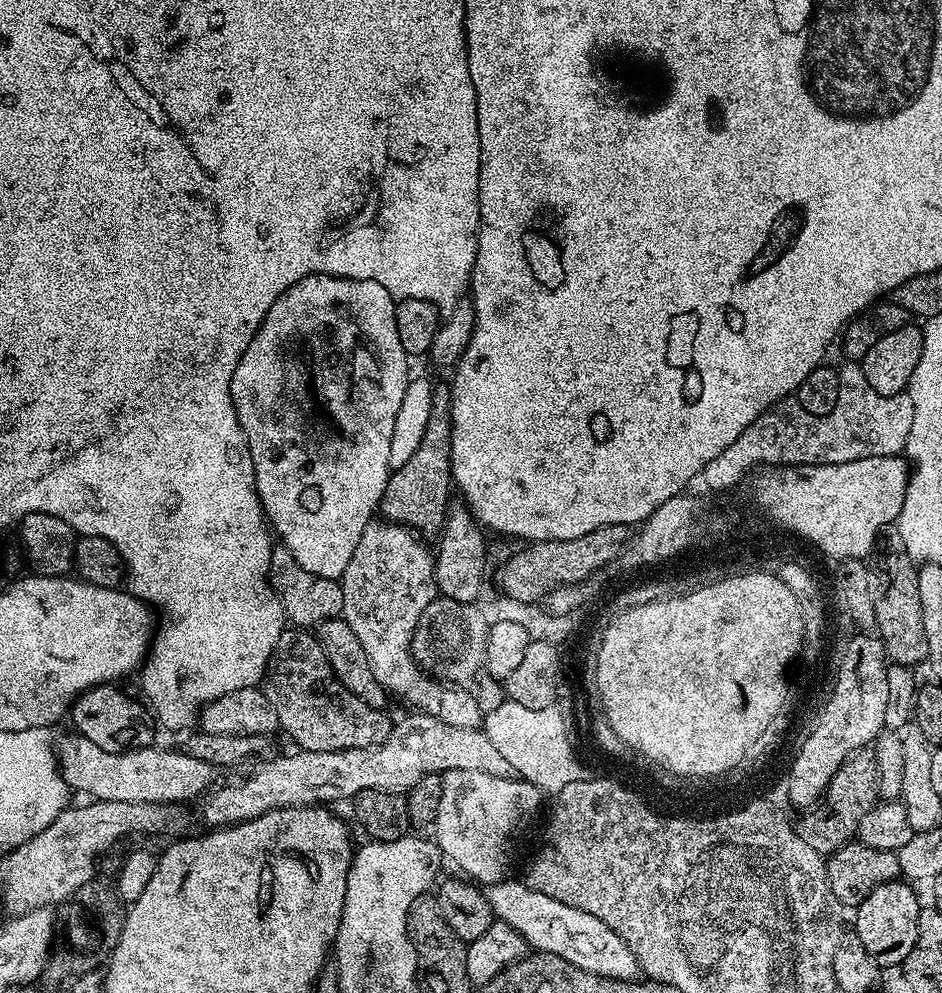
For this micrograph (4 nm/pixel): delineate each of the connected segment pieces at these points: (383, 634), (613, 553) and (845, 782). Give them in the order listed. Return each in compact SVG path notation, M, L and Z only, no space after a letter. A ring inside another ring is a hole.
M373 518L362 530L362 538L346 566L340 580L340 589L344 595L342 619L354 630L358 642L362 642L362 650L366 650L366 658L370 662L370 670L374 670L374 678L393 697L405 696L412 704L417 704L419 711L425 716L436 716L442 722L450 722L450 726L463 728L480 728L482 709L476 698L464 688L443 683L426 672L420 670L412 657L414 633L420 615L426 606L437 599L436 565L433 553L423 544L425 541L413 529L402 524L393 524L383 518Z
M611 524L590 531L589 534L580 535L576 539L535 541L516 553L506 564L501 576L500 586L514 600L528 604L549 595L555 587L571 587L581 585L585 579L591 577L605 563L618 556L622 546L630 540L630 530L624 524Z
M861 750L849 756L846 763L834 774L824 791L822 802L800 817L798 831L802 842L806 842L813 850L818 850L822 857L829 857L842 846L853 843L857 839L856 831L866 818L866 814L878 803L880 787L878 786L878 766L875 755L871 751Z

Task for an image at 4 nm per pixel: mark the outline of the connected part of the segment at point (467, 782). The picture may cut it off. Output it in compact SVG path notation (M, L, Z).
M450 769L440 776L440 781L442 802L434 833L441 850L473 881L484 886L497 884L505 879L516 831L526 827L540 808L540 789L523 778L482 774L482 770Z

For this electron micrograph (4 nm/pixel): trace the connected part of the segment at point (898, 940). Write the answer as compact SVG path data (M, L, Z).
M891 880L888 884L878 886L855 905L854 935L860 939L862 946L866 946L866 954L870 954L881 969L888 970L895 964L896 967L903 965L910 950L914 950L914 942L918 942L918 914L922 901L911 887L915 888L911 883Z

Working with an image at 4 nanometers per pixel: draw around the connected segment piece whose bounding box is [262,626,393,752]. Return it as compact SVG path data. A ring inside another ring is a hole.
M299 626L285 627L278 638L268 660L268 666L262 681L262 690L268 696L272 709L276 711L279 727L296 743L297 749L306 752L337 752L347 748L368 748L380 744L392 730L393 721L384 717L379 708L372 708L362 698L358 698L339 680L334 665L320 642L319 635Z

